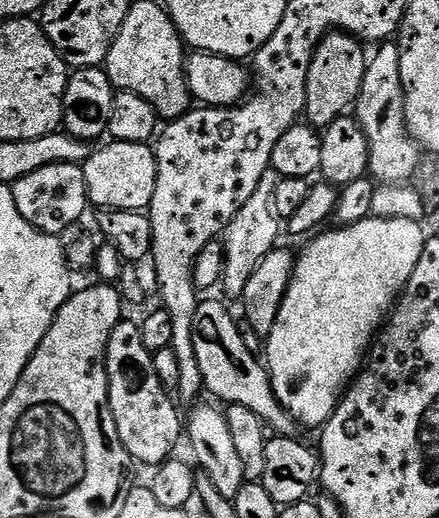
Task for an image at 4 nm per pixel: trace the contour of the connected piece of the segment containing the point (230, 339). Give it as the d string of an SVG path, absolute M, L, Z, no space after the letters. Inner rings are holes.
M201 301L194 312L194 352L198 352L198 368L202 368L204 390L221 398L216 400L228 406L250 408L250 412L254 412L254 416L262 419L265 427L277 435L295 435L298 430L296 419L276 399L267 369L262 365L261 359L259 362L259 357L246 348L236 321L234 315L220 302Z

